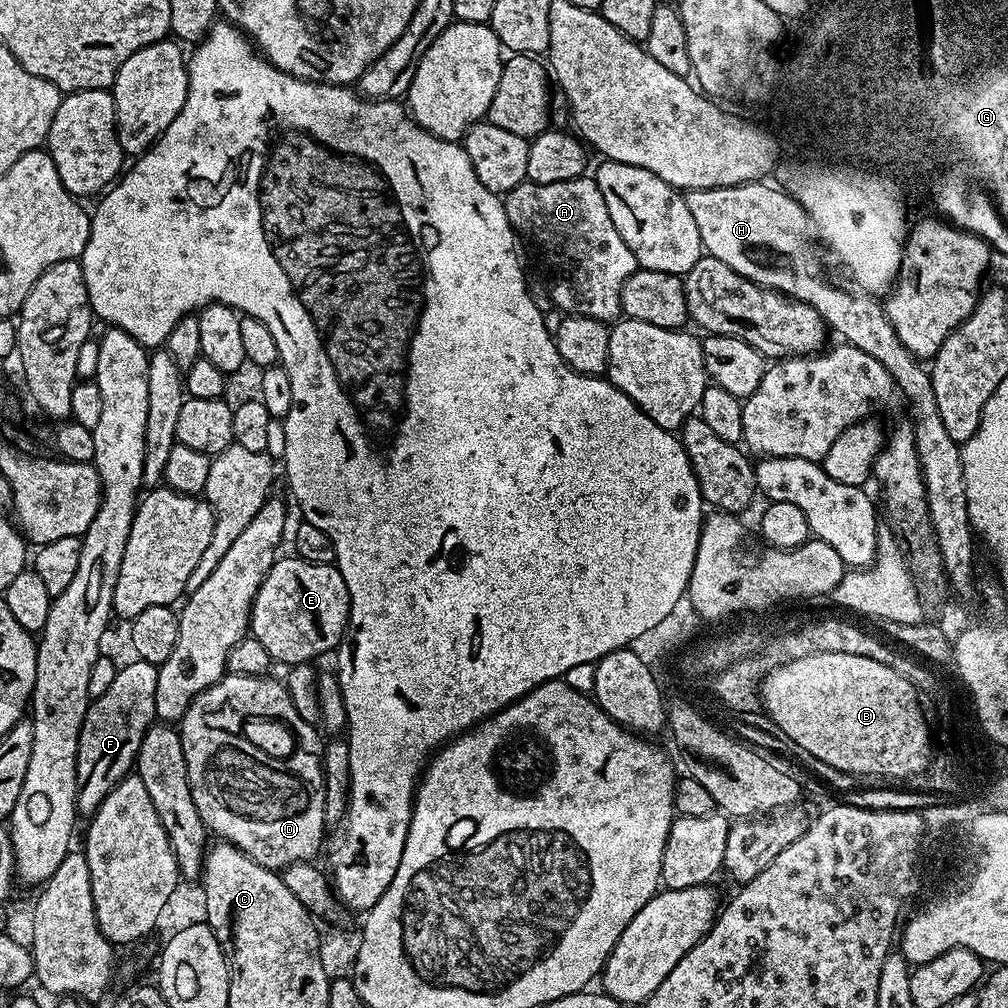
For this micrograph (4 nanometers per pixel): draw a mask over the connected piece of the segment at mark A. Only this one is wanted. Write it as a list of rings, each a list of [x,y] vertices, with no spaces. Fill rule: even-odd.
[[[591,175],[579,176],[577,180],[566,182],[550,182],[549,184],[533,184],[525,182],[503,197],[506,218],[510,218],[512,227],[521,237],[533,240],[544,251],[546,259],[552,263],[556,276],[560,281],[552,288],[552,300],[568,314],[583,314],[612,322],[621,315],[620,295],[622,286],[638,271],[634,254],[630,254],[630,246],[622,242],[622,234],[618,234],[614,221],[610,219],[610,210],[606,210],[606,198],[602,198],[602,190],[598,190],[595,179]]]

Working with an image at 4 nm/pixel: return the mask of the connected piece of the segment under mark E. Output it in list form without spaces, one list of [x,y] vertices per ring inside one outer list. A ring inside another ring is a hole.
[[[295,554],[281,555],[275,566],[260,583],[258,594],[252,603],[250,635],[266,646],[277,665],[291,666],[315,661],[315,656],[324,656],[328,651],[339,649],[348,630],[348,591],[342,574],[335,564],[315,564],[301,560]]]

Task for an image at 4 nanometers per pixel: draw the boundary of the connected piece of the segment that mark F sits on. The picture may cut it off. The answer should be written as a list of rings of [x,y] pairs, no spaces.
[[[129,660],[125,668],[124,665],[117,667],[114,682],[106,686],[106,694],[89,703],[78,738],[76,811],[84,818],[92,817],[98,806],[102,806],[106,794],[133,771],[142,738],[156,720],[154,690],[158,690],[158,667],[145,660]]]

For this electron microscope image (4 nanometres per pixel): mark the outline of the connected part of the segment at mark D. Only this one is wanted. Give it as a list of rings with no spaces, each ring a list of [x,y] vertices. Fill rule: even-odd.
[[[225,674],[214,686],[210,686],[202,694],[193,698],[191,706],[186,710],[184,719],[179,721],[178,731],[182,742],[182,754],[186,754],[186,770],[190,778],[190,794],[194,798],[194,806],[198,806],[198,814],[202,822],[207,826],[209,833],[221,841],[233,844],[241,848],[254,862],[273,870],[282,870],[286,865],[293,864],[299,860],[311,861],[312,855],[320,848],[320,842],[324,838],[326,823],[324,820],[324,769],[322,767],[321,752],[322,739],[316,733],[316,724],[308,724],[303,721],[295,709],[294,702],[288,696],[285,685],[278,679],[268,680],[267,675],[263,676],[233,676]],[[240,696],[262,696],[275,699],[276,720],[287,724],[295,736],[299,751],[305,752],[304,757],[295,754],[290,757],[270,757],[261,754],[245,754],[240,760],[240,790],[226,790],[216,786],[218,774],[204,776],[204,766],[210,760],[208,752],[214,750],[212,742],[204,742],[204,723],[214,722],[223,708],[228,710],[236,709]]]

